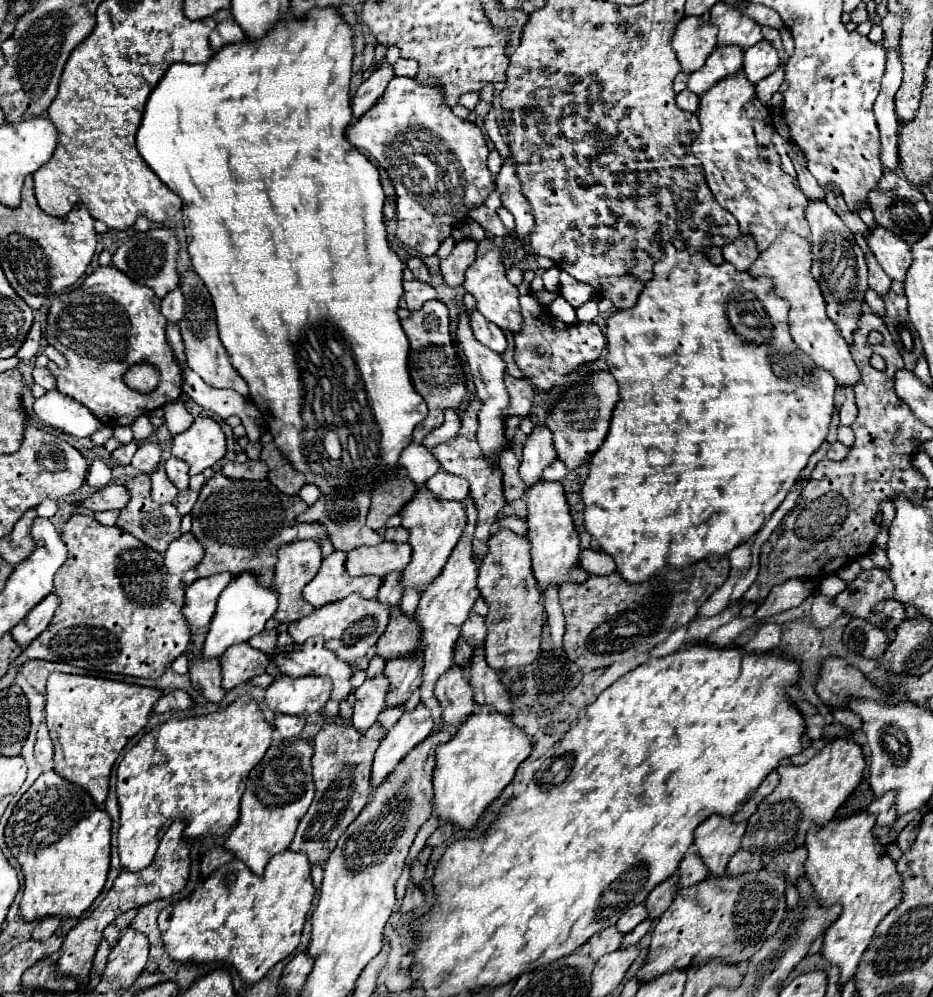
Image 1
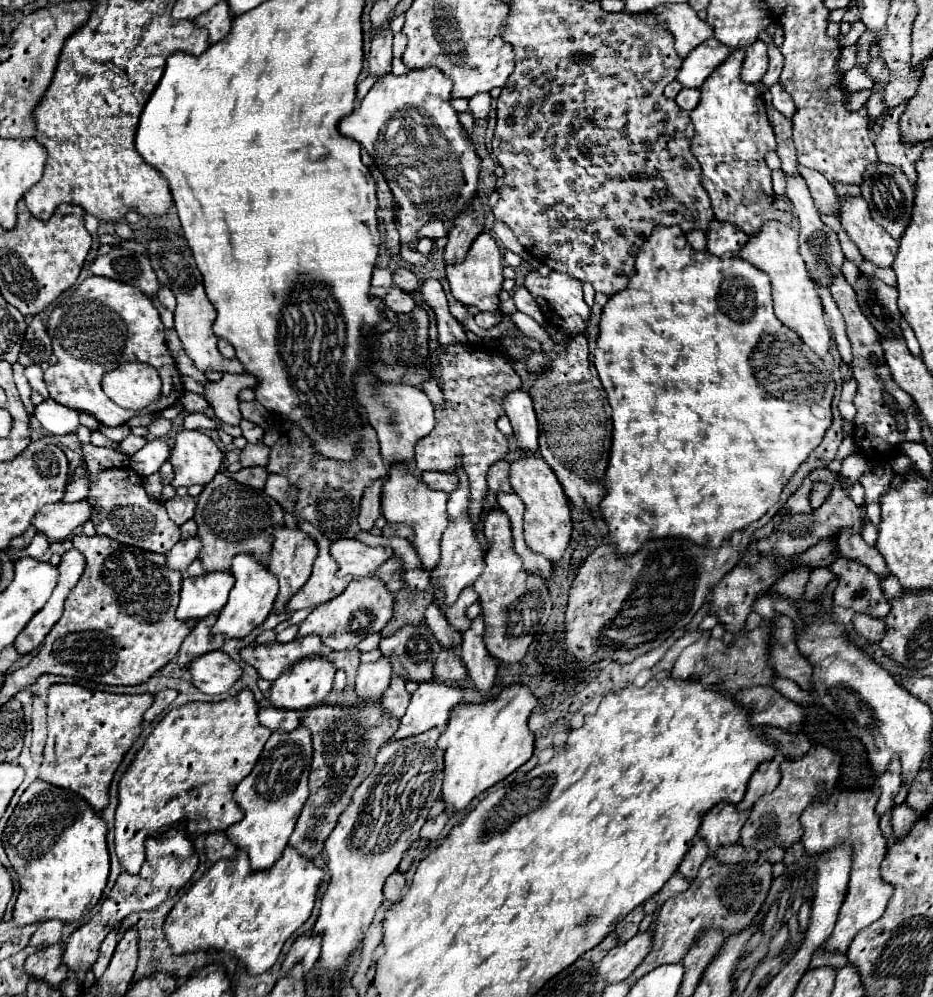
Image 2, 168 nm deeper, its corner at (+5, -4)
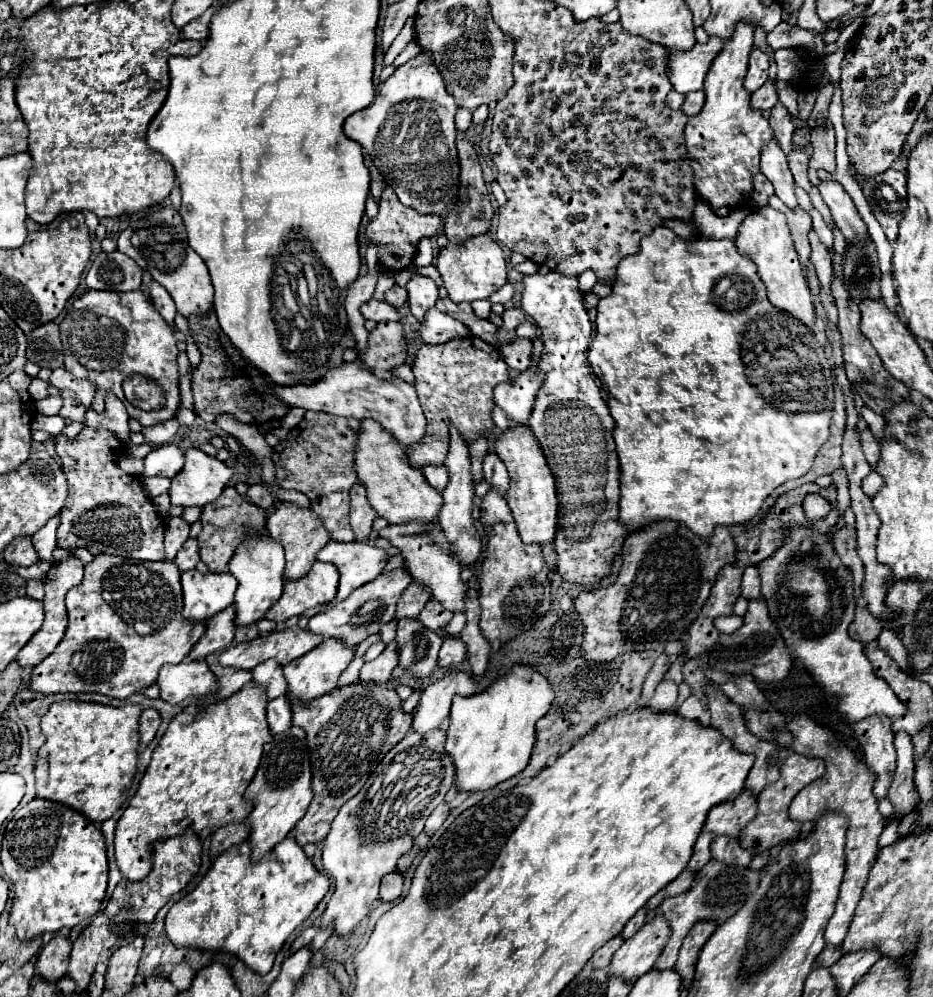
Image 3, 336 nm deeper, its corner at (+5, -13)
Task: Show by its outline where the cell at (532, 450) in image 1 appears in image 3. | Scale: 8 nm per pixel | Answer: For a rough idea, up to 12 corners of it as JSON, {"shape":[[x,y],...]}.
{"shape":[[541,372],[497,386],[495,404],[511,426],[527,426]]}

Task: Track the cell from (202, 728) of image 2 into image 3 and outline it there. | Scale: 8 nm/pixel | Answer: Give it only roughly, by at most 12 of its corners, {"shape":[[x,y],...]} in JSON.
{"shape":[[265,690],[171,720],[115,828],[127,880],[157,840],[243,822]]}

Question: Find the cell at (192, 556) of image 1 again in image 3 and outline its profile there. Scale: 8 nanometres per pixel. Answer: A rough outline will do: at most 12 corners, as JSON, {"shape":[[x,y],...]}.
{"shape":[[189,538],[175,556],[181,572],[193,570],[199,562],[197,540]]}

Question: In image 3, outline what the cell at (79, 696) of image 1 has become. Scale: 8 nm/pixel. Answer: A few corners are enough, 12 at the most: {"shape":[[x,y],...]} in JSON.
{"shape":[[51,704],[37,798],[111,818],[135,776],[137,704]]}

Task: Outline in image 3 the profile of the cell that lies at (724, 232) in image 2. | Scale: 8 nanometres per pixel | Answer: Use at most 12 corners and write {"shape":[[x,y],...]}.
{"shape":[[703,200],[693,216],[699,234],[713,240],[735,240],[747,206],[721,218]]}

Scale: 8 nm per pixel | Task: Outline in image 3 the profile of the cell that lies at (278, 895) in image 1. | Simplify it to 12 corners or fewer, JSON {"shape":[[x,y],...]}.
{"shape":[[295,838],[225,850],[171,906],[177,948],[261,976],[331,880]]}

